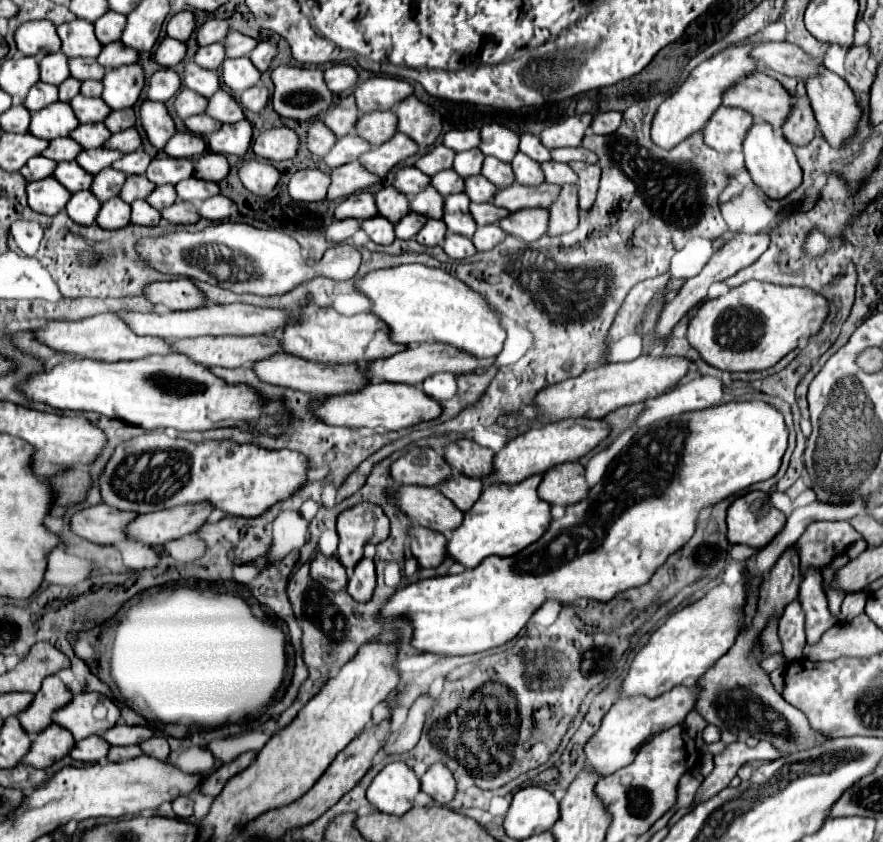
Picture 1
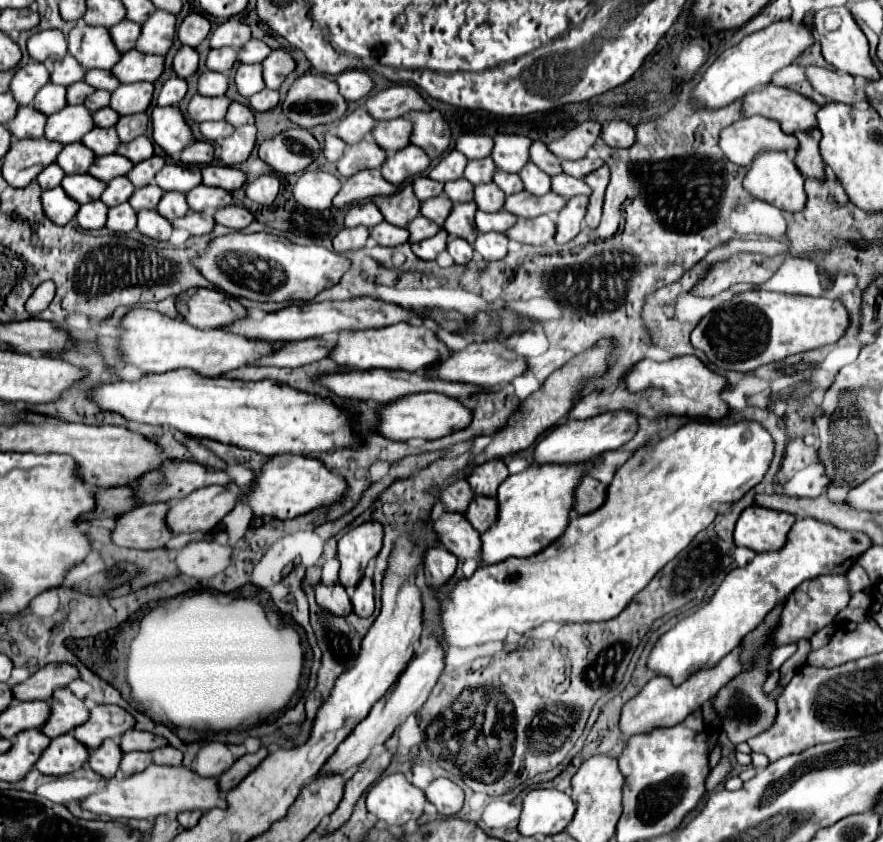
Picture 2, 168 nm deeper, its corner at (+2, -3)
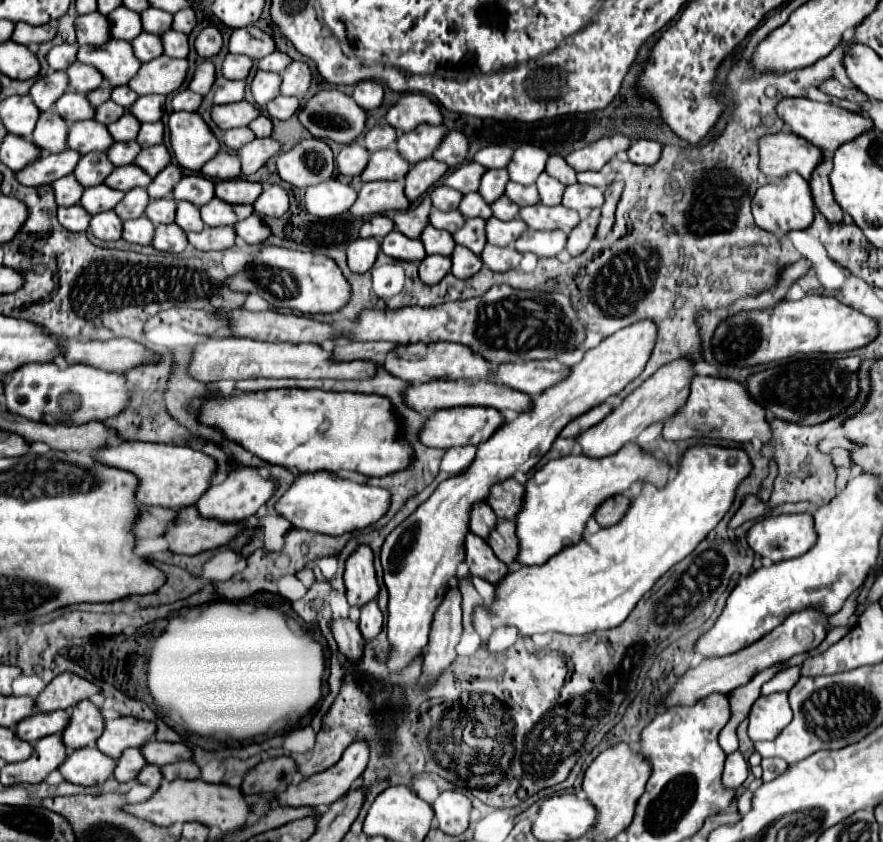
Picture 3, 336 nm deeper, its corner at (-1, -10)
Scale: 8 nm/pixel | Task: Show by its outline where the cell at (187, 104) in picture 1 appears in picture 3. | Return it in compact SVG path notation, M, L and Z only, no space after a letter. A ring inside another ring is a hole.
M243 100L243 102L235 102L235 104L215 106L211 116L221 130L229 130L229 128L239 128L239 126L249 126L251 120L261 116L261 112L263 110L259 110L251 102Z

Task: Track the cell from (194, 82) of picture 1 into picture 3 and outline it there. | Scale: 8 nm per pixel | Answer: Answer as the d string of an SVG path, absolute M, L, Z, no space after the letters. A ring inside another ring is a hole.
M239 80L239 82L223 82L221 88L217 88L215 92L215 104L233 104L233 102L241 102L245 98L245 86L247 82L245 80Z

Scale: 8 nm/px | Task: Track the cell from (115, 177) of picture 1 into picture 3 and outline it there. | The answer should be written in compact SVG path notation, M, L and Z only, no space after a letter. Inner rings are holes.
M133 188L125 194L125 198L115 206L115 212L121 220L135 220L145 214L145 208L149 204L149 196L145 188Z

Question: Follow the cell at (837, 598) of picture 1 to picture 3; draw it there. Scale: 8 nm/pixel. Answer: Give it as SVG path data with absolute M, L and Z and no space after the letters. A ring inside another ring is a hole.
M793 666L793 668L785 668L781 670L775 678L771 678L769 682L763 684L761 688L761 694L773 694L773 692L789 692L795 682L801 678L799 674L799 666Z

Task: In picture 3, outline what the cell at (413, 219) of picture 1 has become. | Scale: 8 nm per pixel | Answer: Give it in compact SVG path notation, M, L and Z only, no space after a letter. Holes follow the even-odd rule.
M431 224L423 230L421 240L425 244L427 254L441 254L441 256L451 256L453 248L457 246L453 236L447 230L437 230Z

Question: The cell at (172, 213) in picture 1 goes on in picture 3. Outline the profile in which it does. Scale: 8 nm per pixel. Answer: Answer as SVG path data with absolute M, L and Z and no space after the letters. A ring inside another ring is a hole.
M221 226L221 228L205 228L203 232L189 232L187 234L189 244L197 250L227 250L237 244L237 234L233 226Z

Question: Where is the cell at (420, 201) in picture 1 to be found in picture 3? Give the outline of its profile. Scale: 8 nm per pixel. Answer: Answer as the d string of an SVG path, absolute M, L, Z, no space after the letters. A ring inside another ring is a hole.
M433 210L429 216L429 222L439 228L439 230L447 230L447 232L457 232L463 226L463 216L459 210L453 212L441 212L441 210Z

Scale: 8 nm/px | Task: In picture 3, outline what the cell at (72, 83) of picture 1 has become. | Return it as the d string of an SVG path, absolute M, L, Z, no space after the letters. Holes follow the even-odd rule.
M101 86L101 88L93 90L87 98L89 98L89 102L93 106L99 106L99 104L103 104L103 102L107 102L111 98L111 86Z

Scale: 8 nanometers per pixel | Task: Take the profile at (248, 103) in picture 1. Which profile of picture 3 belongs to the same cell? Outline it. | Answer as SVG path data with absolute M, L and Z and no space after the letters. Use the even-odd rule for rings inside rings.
M277 96L267 104L267 114L277 120L289 120L297 110L301 108L299 98L289 98L289 96Z

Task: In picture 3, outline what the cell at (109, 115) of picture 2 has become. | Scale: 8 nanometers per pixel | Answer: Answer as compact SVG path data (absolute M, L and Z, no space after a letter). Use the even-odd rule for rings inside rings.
M125 112L115 124L109 124L109 132L117 142L129 142L135 140L135 136L139 134L139 120L135 116L131 116L129 112Z

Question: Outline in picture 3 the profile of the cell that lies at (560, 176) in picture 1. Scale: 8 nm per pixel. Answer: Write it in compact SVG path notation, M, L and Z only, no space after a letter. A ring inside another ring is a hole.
M573 184L573 186L567 186L561 204L571 210L581 210L581 208L601 208L603 200L605 200L603 190L595 186Z

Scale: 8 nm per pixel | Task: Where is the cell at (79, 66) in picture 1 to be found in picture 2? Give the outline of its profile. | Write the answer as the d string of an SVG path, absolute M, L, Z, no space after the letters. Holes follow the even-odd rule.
M88 69L84 75L84 81L94 89L106 89L106 91L114 91L120 85L120 81L112 77L110 71L104 71L104 69Z

